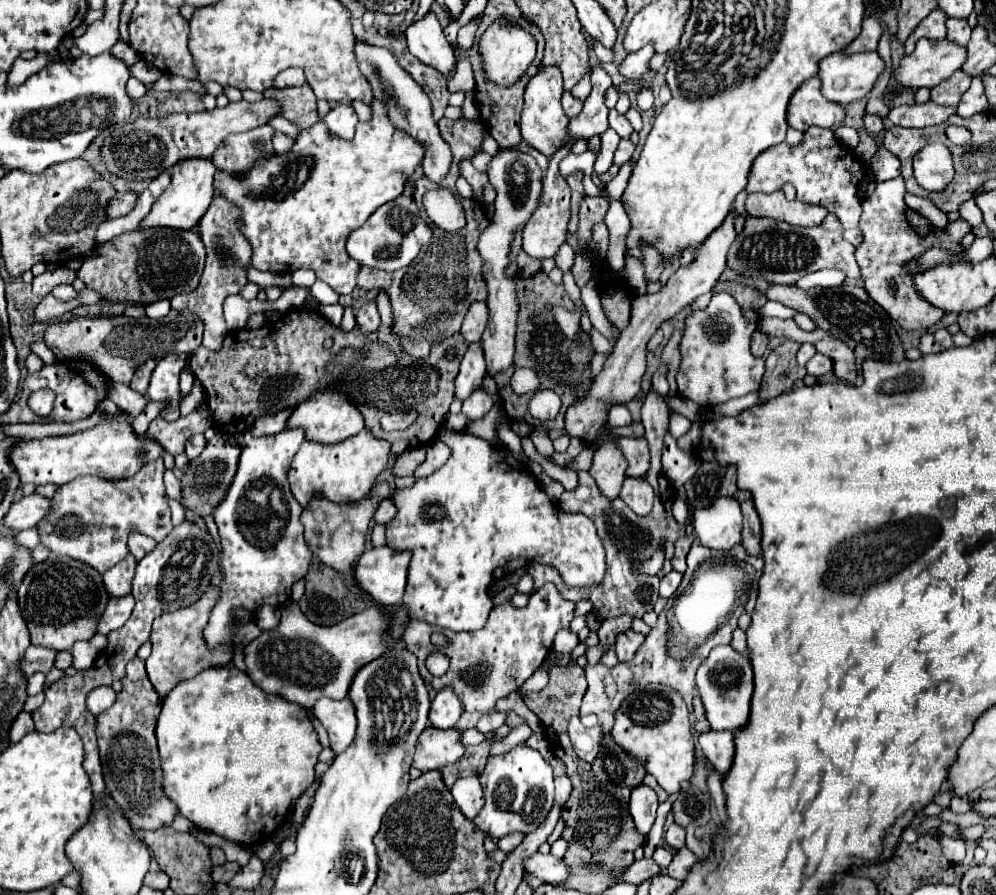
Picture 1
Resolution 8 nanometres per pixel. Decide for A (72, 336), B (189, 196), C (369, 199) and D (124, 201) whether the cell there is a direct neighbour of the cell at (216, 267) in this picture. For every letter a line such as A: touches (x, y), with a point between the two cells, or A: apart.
A: touches (192, 312)
B: touches (205, 211)
C: touches (240, 221)
D: apart

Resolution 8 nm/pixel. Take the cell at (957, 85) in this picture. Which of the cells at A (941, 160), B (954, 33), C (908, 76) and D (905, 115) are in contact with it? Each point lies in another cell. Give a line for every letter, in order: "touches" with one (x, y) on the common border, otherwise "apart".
A: apart
B: apart
C: touches (946, 78)
D: touches (942, 104)

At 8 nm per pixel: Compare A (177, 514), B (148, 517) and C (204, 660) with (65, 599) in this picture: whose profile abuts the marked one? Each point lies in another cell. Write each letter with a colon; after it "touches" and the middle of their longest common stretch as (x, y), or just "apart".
A: apart
B: touches (78, 560)
C: apart

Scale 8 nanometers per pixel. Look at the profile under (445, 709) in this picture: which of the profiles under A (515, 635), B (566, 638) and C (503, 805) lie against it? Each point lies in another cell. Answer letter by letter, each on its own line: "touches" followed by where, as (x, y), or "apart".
A: touches (456, 693)
B: apart
C: apart

